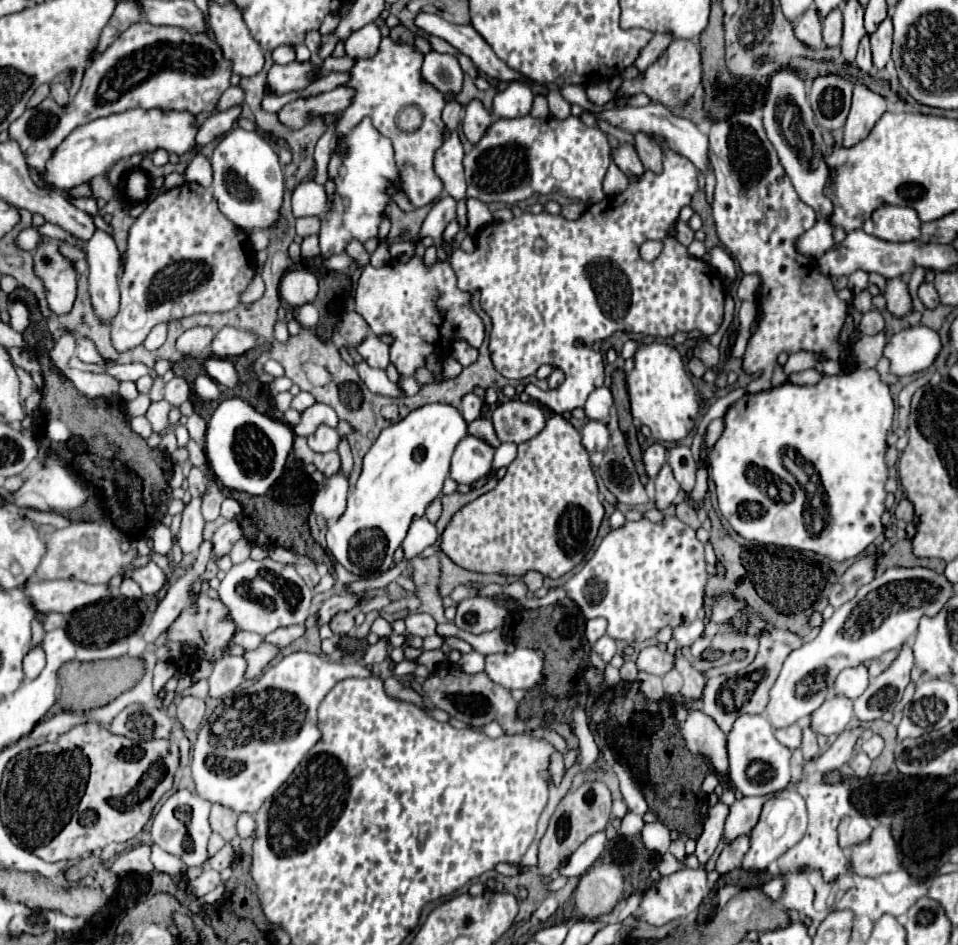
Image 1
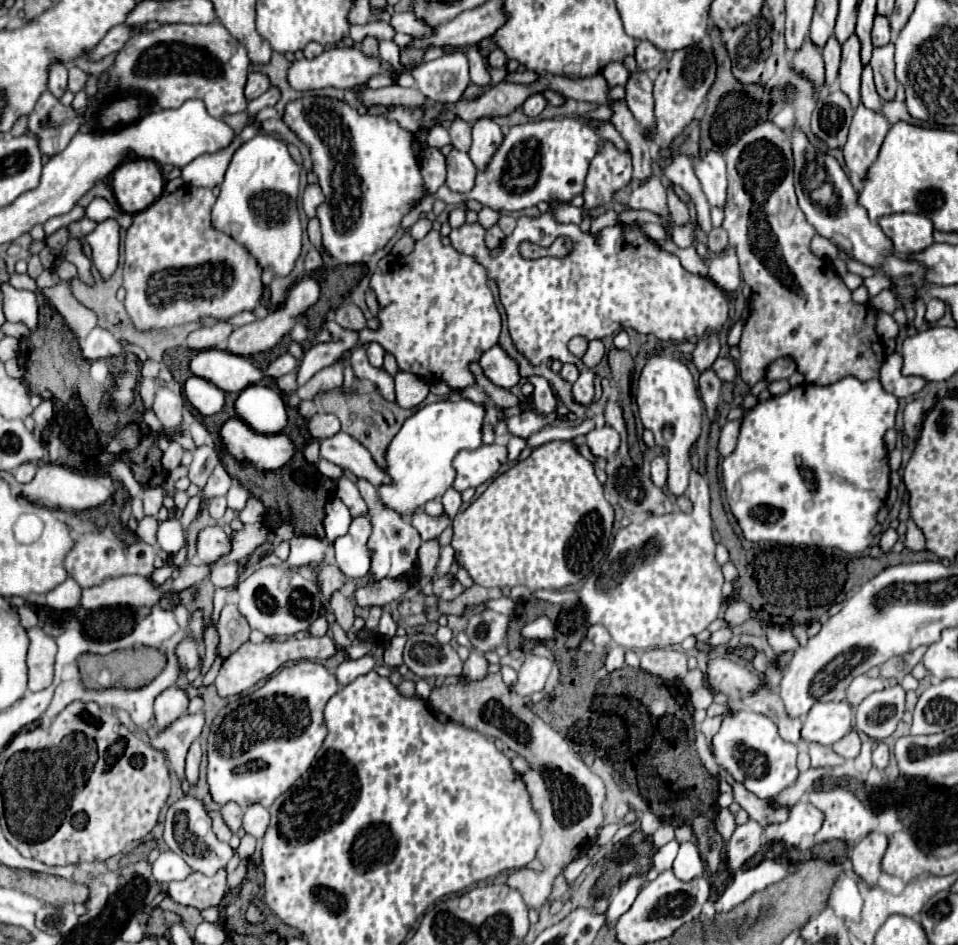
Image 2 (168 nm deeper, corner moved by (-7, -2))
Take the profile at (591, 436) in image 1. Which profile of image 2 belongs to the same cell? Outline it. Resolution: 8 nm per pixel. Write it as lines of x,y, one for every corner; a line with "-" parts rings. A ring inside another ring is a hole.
611,426
593,428
585,438
587,438
587,446
591,448
591,452
601,460
609,458
619,448
619,432

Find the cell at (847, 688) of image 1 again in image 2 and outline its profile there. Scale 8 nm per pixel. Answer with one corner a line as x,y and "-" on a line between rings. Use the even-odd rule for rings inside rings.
861,674
847,688
847,700
849,700
849,704
857,706
865,696
869,696
875,690
881,690
883,686
885,686
885,682
881,678
871,678
867,674

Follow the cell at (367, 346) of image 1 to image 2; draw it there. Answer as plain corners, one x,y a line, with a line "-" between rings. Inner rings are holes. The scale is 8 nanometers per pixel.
371,342
371,344
367,346
367,358
369,358
369,362
371,362
373,366
377,366
377,368
383,368
385,348
383,348
381,344
377,344
377,342

